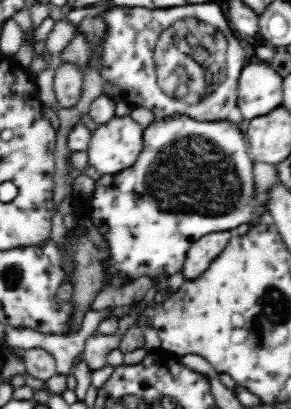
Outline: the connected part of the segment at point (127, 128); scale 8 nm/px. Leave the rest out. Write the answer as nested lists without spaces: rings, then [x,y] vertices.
[[[130,115],[115,116],[92,131],[88,163],[101,175],[131,167],[145,147],[144,127]]]

